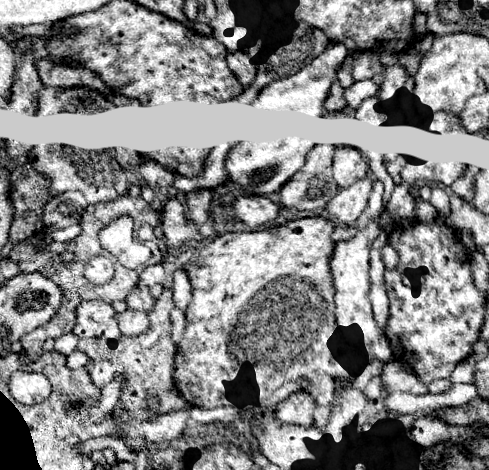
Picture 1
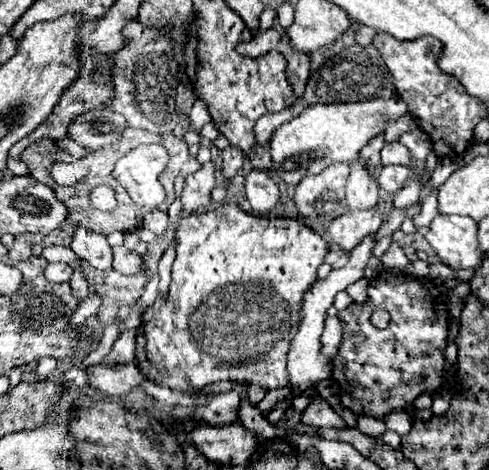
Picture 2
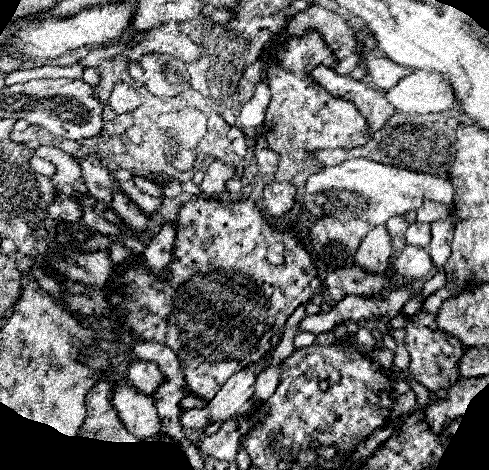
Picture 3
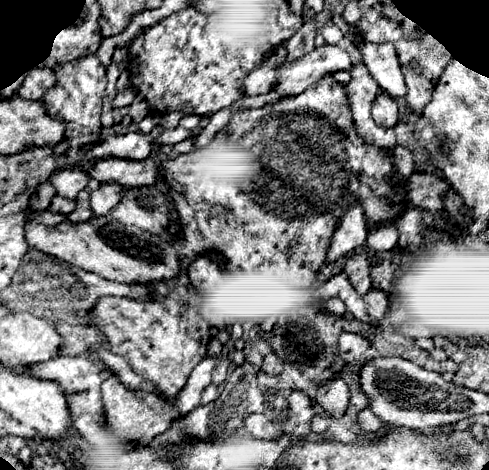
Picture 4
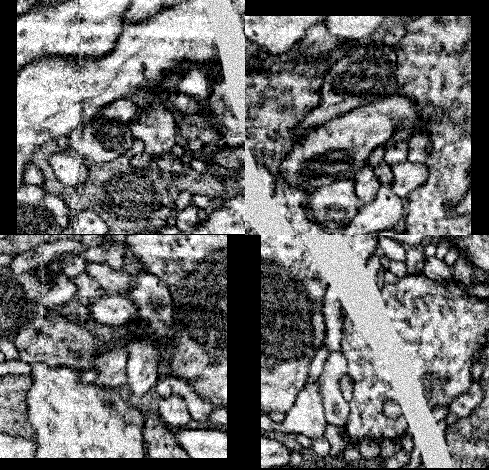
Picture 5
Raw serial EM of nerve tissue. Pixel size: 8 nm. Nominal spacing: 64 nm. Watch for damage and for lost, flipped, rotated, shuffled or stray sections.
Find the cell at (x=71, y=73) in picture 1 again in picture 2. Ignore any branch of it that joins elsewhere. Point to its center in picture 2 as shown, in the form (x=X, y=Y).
(x=170, y=11)

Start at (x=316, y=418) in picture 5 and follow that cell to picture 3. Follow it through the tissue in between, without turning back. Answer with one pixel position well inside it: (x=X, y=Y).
(x=237, y=397)

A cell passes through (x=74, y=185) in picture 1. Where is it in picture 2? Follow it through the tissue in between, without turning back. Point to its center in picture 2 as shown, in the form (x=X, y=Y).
(x=145, y=73)

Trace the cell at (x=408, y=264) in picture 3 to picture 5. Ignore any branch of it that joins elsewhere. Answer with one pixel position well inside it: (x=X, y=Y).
(x=409, y=177)

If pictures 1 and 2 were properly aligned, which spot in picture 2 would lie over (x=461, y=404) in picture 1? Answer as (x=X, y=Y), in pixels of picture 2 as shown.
(x=382, y=446)

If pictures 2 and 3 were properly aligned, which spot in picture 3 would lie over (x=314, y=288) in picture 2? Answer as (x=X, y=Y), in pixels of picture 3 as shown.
(x=289, y=318)

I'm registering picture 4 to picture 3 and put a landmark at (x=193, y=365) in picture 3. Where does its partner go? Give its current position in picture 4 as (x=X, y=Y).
(x=335, y=116)

